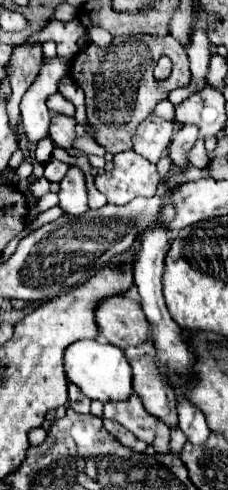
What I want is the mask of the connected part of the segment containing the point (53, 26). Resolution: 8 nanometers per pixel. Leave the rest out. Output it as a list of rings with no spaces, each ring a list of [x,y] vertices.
[[[52,19],[44,29],[36,31],[34,35],[30,35],[30,39],[24,41],[26,43],[32,43],[32,45],[42,45],[46,41],[56,41],[58,43],[58,55],[62,57],[74,57],[76,51],[60,51],[60,49],[72,49],[72,45],[76,45],[76,41],[84,37],[84,25],[74,19],[70,23],[60,23],[56,19]]]

